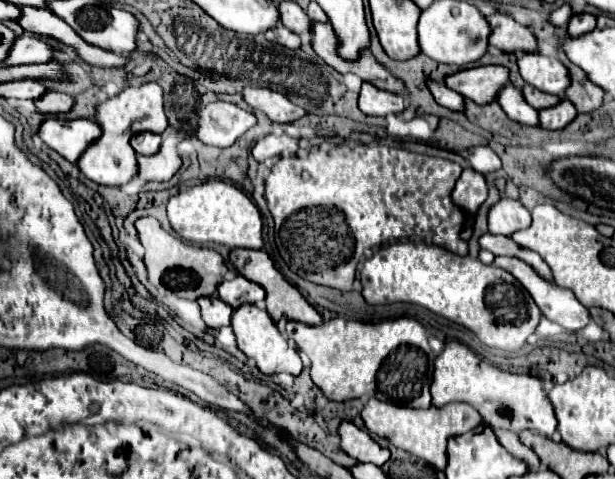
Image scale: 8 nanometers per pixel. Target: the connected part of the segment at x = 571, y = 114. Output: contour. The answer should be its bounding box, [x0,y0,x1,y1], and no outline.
[539,100,577,130]

